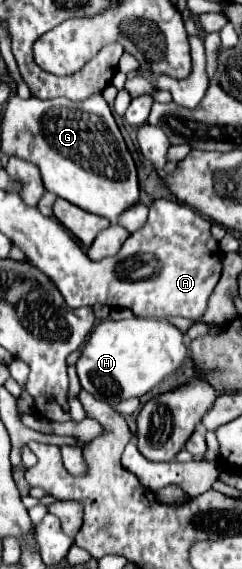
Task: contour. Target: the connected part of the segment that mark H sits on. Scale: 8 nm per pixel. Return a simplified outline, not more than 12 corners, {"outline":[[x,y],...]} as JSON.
{"outline":[[162,319],[98,323],[76,363],[82,389],[144,397],[190,355]]}

